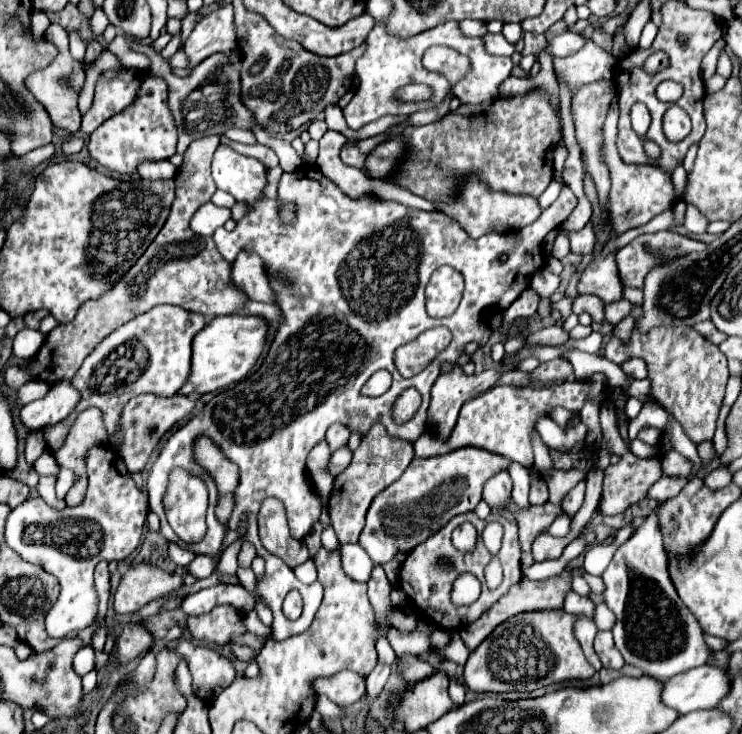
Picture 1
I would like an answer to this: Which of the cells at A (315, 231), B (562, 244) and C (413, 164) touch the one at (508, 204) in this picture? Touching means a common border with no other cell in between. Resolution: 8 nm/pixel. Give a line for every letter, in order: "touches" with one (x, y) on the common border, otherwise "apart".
A: touches (485, 233)
B: apart
C: touches (499, 190)

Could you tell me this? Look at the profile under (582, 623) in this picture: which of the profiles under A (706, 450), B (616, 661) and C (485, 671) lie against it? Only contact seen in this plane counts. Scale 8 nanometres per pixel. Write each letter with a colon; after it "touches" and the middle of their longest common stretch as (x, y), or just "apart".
A: apart
B: touches (594, 650)
C: touches (581, 646)

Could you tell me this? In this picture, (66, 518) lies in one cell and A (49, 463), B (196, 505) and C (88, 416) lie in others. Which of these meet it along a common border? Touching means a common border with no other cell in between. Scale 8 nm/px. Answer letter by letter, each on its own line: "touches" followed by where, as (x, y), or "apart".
A: apart
B: apart
C: touches (87, 475)

